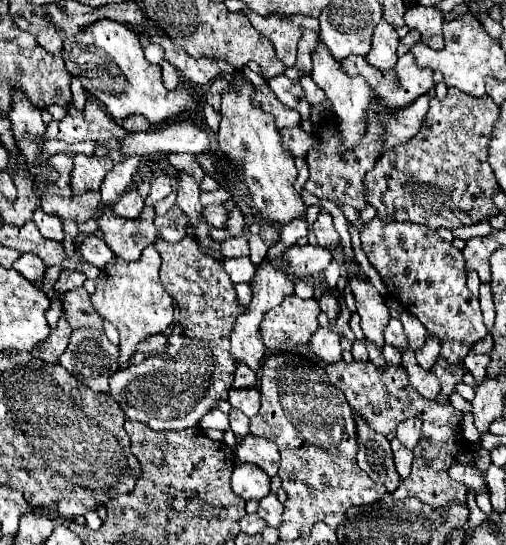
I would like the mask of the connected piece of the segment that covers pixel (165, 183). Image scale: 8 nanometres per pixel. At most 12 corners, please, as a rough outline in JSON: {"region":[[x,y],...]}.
{"region":[[168,177],[152,180],[146,201],[162,201],[172,191]]}

